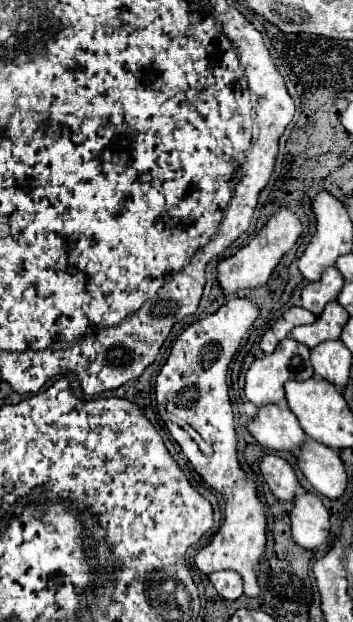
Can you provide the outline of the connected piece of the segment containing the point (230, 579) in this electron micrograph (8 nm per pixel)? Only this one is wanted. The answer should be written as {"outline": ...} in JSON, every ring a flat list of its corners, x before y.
{"outline":[[217,571,217,573,211,573,209,575,209,581,211,585,215,587,215,591,223,597,223,599,229,599,229,601,235,601,243,595,243,579,233,573,233,571]]}

